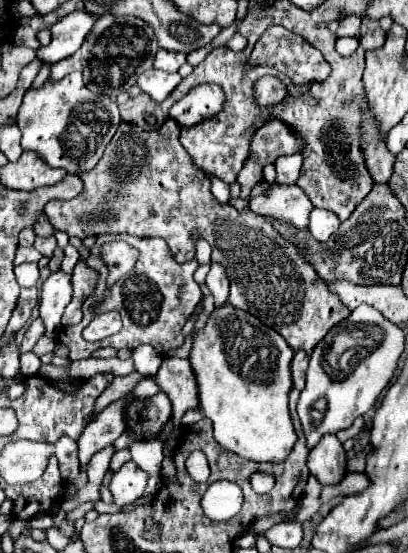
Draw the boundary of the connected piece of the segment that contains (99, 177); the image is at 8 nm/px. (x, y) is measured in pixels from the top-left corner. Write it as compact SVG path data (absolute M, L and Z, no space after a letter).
M170 117L154 131L122 121L116 135L104 149L100 163L92 171L84 171L84 175L80 175L84 179L84 191L70 201L52 199L44 207L44 213L50 217L50 223L54 225L54 229L66 231L70 237L76 235L80 239L104 233L162 237L178 263L195 258L195 242L191 238L191 233L198 229L212 247L212 261L222 263L226 275L230 277L228 303L232 303L232 307L236 309L256 315L264 325L280 333L290 347L300 347L306 353L310 353L314 345L328 333L330 327L334 327L336 323L350 315L348 307L340 303L340 297L336 293L328 291L328 285L316 275L310 263L306 263L296 251L296 247L288 243L278 231L274 231L274 227L264 217L252 211L236 211L232 205L220 205L214 199L208 175L204 175L192 163L190 155L178 141L178 135L180 127Z

